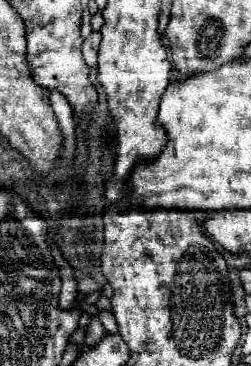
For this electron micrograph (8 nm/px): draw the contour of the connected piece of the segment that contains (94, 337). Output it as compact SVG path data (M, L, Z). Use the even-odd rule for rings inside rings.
M91 316L91 322L89 322L87 330L85 330L85 344L87 346L95 346L101 340L103 334L105 334L105 328L101 326L99 318L97 316Z

